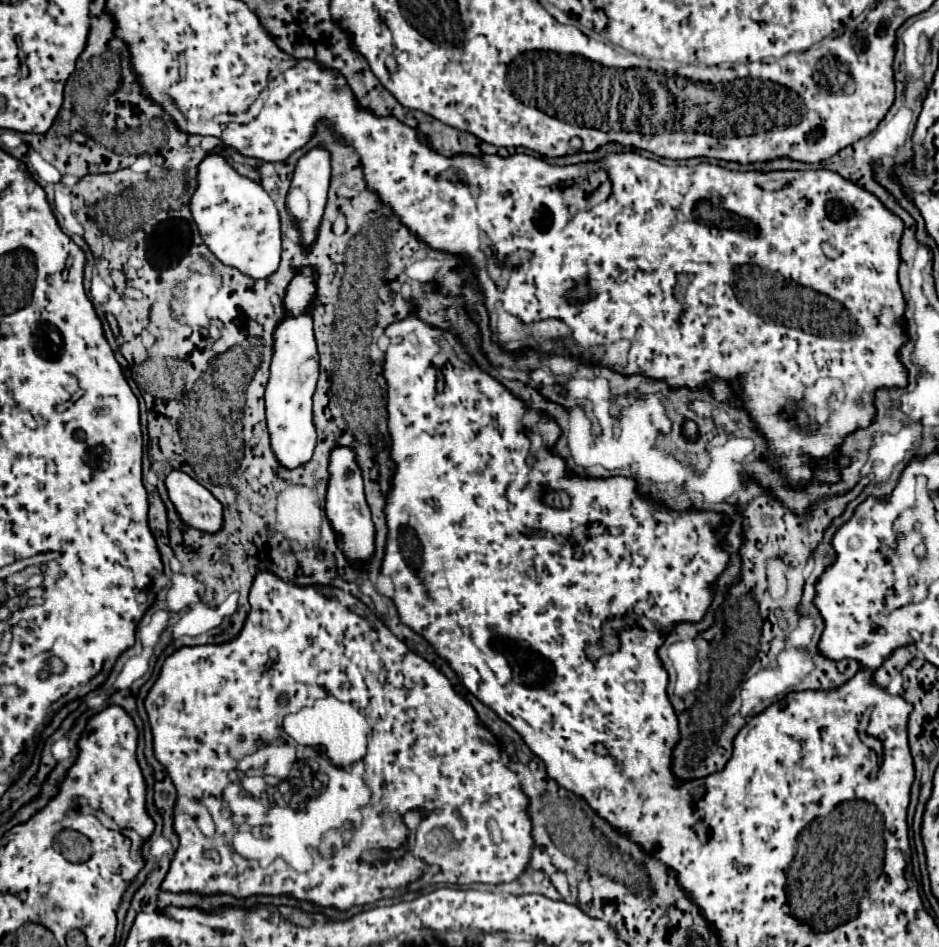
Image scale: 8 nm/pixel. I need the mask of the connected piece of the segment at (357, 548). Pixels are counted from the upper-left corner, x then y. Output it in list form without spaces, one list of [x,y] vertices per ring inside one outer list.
[[[343,445],[333,447],[327,471],[329,471],[329,485],[327,485],[325,511],[327,511],[327,517],[333,525],[333,529],[339,533],[341,549],[349,561],[355,561],[355,559],[367,561],[375,549],[375,545],[373,545],[375,527],[371,521],[369,505],[365,501],[363,477],[361,477],[361,467],[355,461],[355,451],[351,447],[343,447]]]

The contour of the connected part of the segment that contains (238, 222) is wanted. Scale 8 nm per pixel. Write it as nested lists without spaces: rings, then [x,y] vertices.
[[[209,153],[197,165],[197,189],[189,207],[203,243],[221,263],[253,279],[265,279],[279,267],[281,229],[277,207],[259,183],[239,175],[223,155]]]

